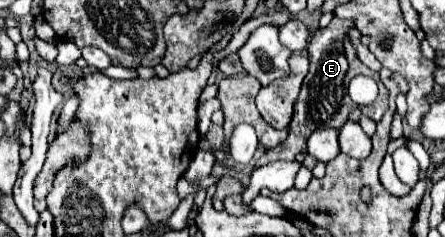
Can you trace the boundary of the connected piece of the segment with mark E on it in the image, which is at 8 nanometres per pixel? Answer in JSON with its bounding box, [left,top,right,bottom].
[255,17,389,169]

